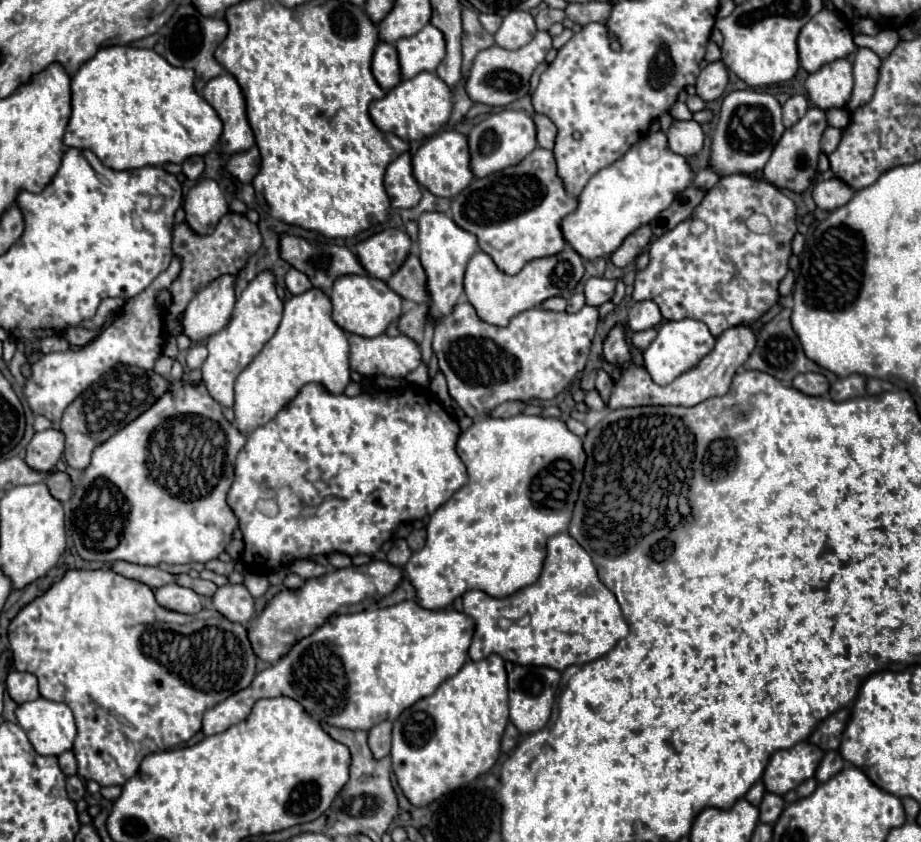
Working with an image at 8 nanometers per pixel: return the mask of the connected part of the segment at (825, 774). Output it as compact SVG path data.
M826 752L826 756L822 758L822 764L818 766L818 772L814 774L814 778L818 782L826 782L830 780L834 774L838 774L844 768L844 760L838 752Z

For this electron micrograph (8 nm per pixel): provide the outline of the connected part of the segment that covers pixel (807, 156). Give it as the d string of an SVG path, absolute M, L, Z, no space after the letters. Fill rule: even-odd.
M810 106L808 112L804 114L804 118L800 118L792 128L786 128L784 136L776 144L768 164L762 170L764 178L770 184L784 186L784 188L790 188L794 192L804 192L808 188L810 180L816 178L816 162L818 162L818 154L820 154L820 138L822 138L822 132L826 130L826 126L828 126L826 110Z

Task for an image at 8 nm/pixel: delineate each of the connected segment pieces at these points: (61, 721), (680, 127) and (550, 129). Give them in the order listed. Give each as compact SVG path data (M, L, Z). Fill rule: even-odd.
M46 698L24 702L16 710L16 718L36 752L60 756L62 752L72 750L76 724L64 702L52 702Z
M694 120L674 122L668 132L668 142L670 142L672 152L676 152L684 158L692 158L704 146L704 132L702 132L700 124Z
M532 114L532 120L536 124L536 140L540 148L552 150L554 148L554 136L556 136L556 126L542 114Z

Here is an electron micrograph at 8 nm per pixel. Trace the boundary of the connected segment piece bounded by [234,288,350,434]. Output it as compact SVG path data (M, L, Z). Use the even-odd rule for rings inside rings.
M310 288L298 296L292 296L288 302L284 302L284 316L282 322L272 336L272 340L262 348L262 352L244 368L244 372L238 376L234 392L236 392L236 404L234 404L234 414L236 414L236 428L242 434L250 434L258 426L270 422L280 410L298 396L298 392L306 384L322 384L324 388L330 388L330 394L342 394L344 388L350 382L350 366L348 366L348 336L346 332L332 320L330 316L330 298L326 292L320 288Z

